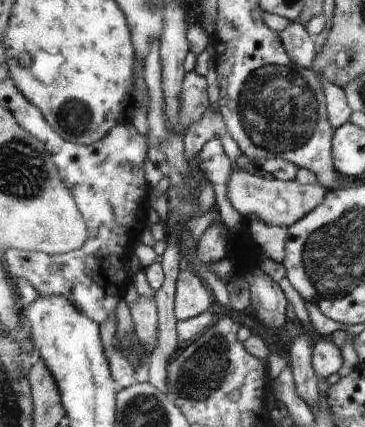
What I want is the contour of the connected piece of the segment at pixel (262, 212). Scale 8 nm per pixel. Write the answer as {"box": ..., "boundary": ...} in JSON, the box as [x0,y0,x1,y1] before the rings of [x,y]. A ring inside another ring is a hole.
{"box":[227,165,328,228],"boundary":[[[235,165],[227,182],[227,200],[244,219],[247,216],[257,216],[265,224],[287,228],[316,209],[327,194],[328,190],[319,183],[304,185],[297,179],[282,181],[278,178],[265,178],[263,175],[257,176],[255,173],[238,169]]]}

